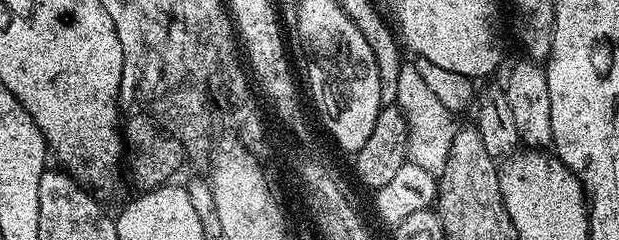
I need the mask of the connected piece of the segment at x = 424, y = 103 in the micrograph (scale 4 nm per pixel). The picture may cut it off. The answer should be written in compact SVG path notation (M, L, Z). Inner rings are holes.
M401 65L396 81L396 101L400 113L404 115L404 123L408 125L408 157L414 164L422 164L426 172L439 175L446 164L446 152L450 152L450 140L454 140L458 122L454 114L445 108L430 92L426 82L422 80L415 65Z

